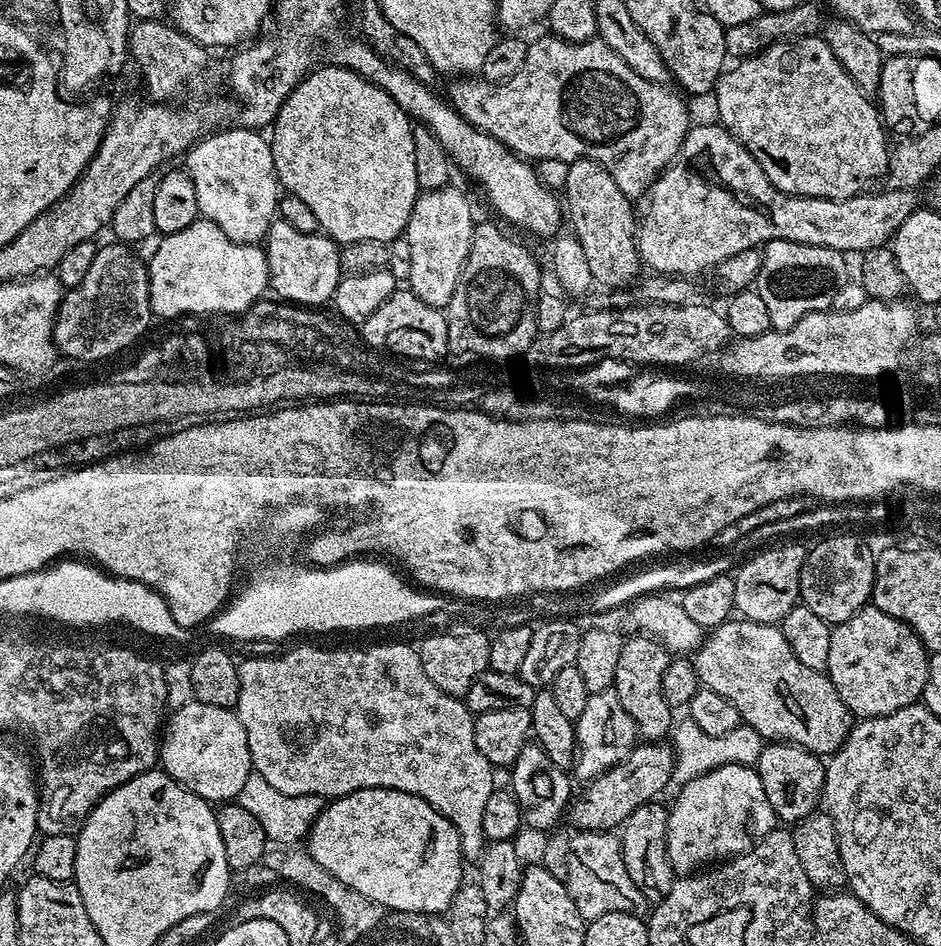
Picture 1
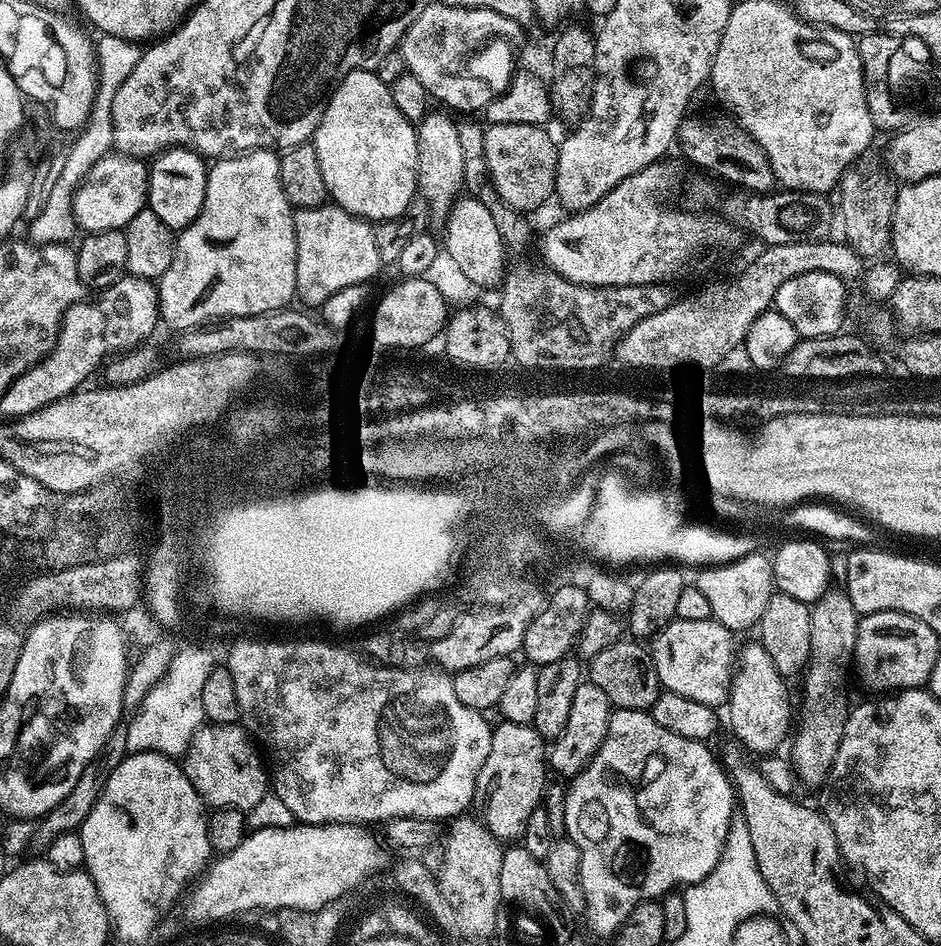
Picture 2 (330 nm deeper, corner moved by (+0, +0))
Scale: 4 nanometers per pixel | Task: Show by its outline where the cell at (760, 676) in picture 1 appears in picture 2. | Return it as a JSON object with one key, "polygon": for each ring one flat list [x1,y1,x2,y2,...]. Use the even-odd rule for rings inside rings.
{"polygon":[[714,619,703,620,702,622,672,620,650,640,652,665,660,679,661,689,674,694,682,694,682,698,694,698,694,702,702,702,714,709,727,705,728,696,732,693,734,661,738,656,738,643,736,644,736,640,737,637,729,628,722,626]]}

